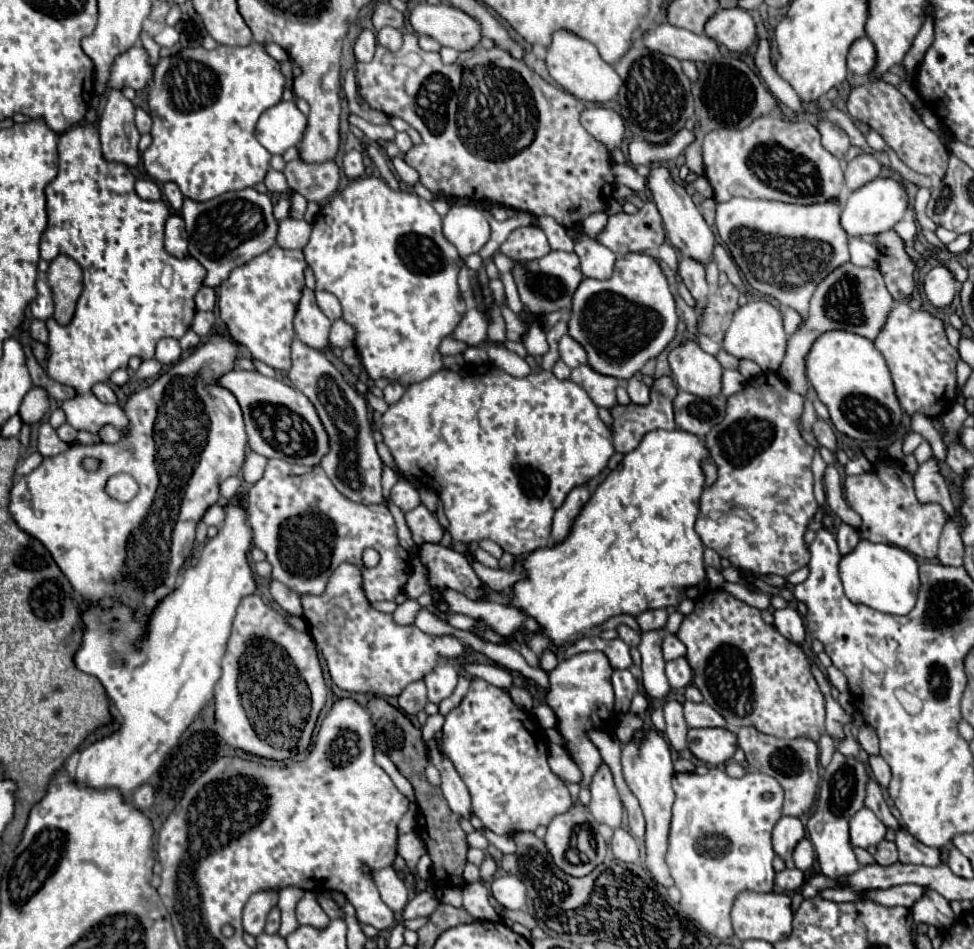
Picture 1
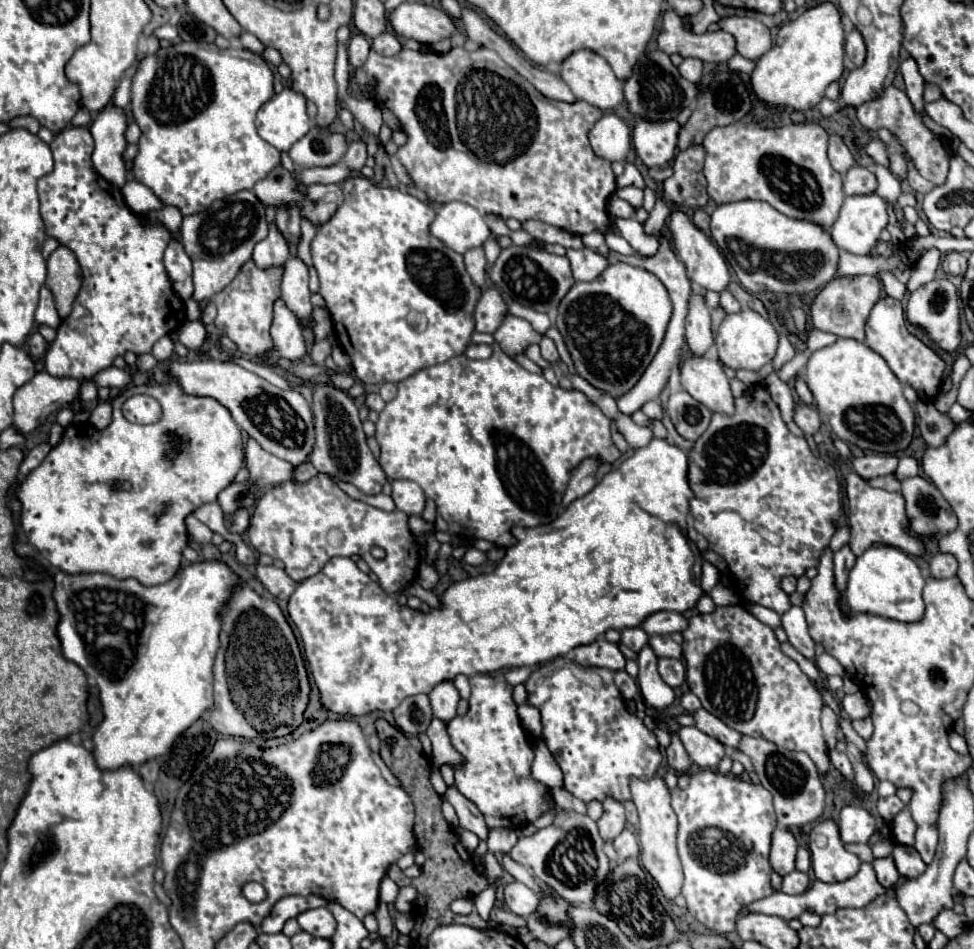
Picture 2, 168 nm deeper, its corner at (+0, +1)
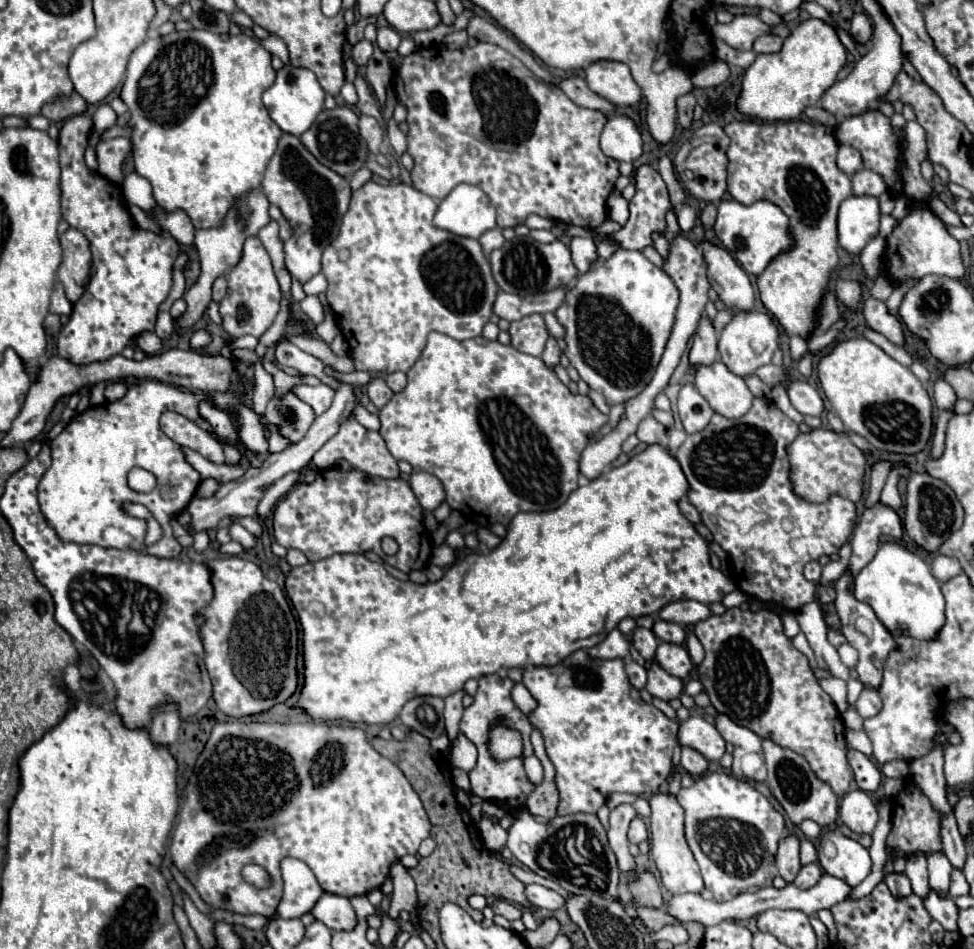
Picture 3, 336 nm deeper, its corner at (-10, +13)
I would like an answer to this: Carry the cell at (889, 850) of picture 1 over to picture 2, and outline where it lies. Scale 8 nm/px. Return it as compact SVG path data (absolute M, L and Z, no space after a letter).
M885 856L885 858L875 858L873 862L873 868L875 868L875 874L877 874L877 880L885 886L885 888L893 888L893 884L897 882L899 878L899 872L895 868L895 862L891 856Z

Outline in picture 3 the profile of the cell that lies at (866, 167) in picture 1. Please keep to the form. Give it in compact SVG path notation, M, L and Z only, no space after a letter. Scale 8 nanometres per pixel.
M859 170L851 176L853 182L853 194L855 196L875 196L879 198L883 192L887 192L887 186L883 182L883 178L879 174L875 174L873 170Z

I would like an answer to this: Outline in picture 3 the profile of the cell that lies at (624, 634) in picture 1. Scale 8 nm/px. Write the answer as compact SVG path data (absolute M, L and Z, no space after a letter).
M635 628L635 632L633 632L633 646L637 648L637 652L645 660L651 660L653 654L655 654L655 650L657 650L657 638L647 628Z

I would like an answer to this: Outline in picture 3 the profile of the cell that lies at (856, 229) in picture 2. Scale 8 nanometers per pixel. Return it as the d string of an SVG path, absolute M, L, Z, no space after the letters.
M849 196L839 206L839 246L849 254L861 254L865 244L879 234L879 200L873 196Z

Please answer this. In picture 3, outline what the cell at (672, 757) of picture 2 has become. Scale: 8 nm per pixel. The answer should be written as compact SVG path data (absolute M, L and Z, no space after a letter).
M683 748L681 750L681 768L691 776L703 776L709 770L709 762L693 748Z

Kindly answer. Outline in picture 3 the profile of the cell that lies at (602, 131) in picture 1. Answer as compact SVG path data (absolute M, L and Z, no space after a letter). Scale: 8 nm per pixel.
M615 114L607 120L601 132L601 150L605 156L617 162L633 162L641 156L641 134L633 120L623 114Z

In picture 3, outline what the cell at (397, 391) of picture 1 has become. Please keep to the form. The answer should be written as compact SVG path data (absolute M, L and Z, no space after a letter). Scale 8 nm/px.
M393 372L393 374L387 374L385 382L393 392L401 392L405 388L405 384L407 384L407 376L403 372Z

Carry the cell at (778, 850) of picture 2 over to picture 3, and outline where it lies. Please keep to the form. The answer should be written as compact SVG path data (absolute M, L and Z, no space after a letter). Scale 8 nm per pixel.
M787 836L785 840L781 840L779 844L779 850L777 850L777 868L779 868L779 874L781 878L791 884L801 868L801 862L799 862L799 840L795 836Z

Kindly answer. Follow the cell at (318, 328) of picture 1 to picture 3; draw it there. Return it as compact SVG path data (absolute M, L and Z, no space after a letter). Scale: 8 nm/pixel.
M283 134L277 144L265 178L263 194L267 200L277 206L283 218L291 224L293 236L283 244L285 248L285 266L299 280L307 282L321 270L321 254L335 240L341 216L345 216L351 200L349 182L337 172L325 168L299 140L299 136Z

